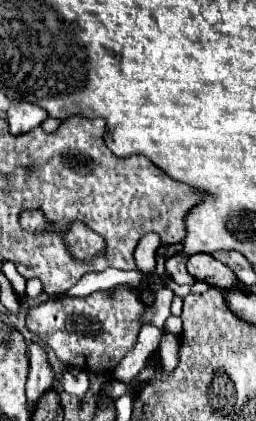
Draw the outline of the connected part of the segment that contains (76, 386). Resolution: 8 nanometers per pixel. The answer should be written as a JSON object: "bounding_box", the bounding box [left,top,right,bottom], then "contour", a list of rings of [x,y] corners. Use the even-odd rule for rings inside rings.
{"bounding_box":[60,368,90,402],"contour":[[[70,368],[70,370],[66,370],[60,382],[62,382],[64,390],[66,390],[68,394],[76,396],[80,402],[84,400],[86,392],[88,392],[88,388],[90,388],[90,378],[88,378],[88,374],[86,374],[84,370],[80,370],[80,368]]]}

